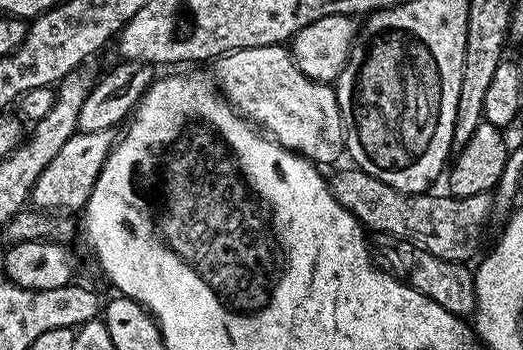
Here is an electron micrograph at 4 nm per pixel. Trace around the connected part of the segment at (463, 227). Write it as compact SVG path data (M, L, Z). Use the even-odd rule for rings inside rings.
M349 170L340 172L332 179L334 195L340 205L344 205L344 209L352 212L359 223L371 232L382 231L378 233L386 237L410 240L416 248L427 250L446 261L463 264L470 258L473 260L483 250L482 238L486 235L486 226L492 223L489 194L472 197L458 197L449 193L409 195L392 189L392 185L384 185L384 181L368 173Z

